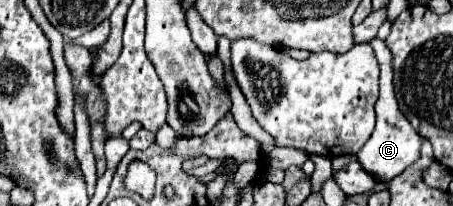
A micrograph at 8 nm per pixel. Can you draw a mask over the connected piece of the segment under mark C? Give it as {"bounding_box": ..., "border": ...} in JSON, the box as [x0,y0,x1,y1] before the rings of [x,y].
{"bounding_box":[357,40,425,184],"border":[[[371,40],[371,48],[375,50],[375,56],[379,60],[381,66],[381,80],[379,80],[379,98],[375,104],[375,112],[377,112],[377,124],[375,130],[371,134],[371,138],[367,140],[367,144],[359,150],[357,160],[359,164],[371,172],[381,176],[379,180],[383,180],[383,184],[387,184],[391,178],[395,178],[397,174],[401,174],[407,166],[411,166],[415,160],[419,160],[421,156],[421,144],[425,142],[423,136],[419,136],[419,132],[415,132],[415,128],[411,126],[411,122],[403,116],[403,112],[399,112],[397,100],[395,100],[395,92],[393,92],[393,72],[391,72],[391,50],[387,48],[385,40]]]}

